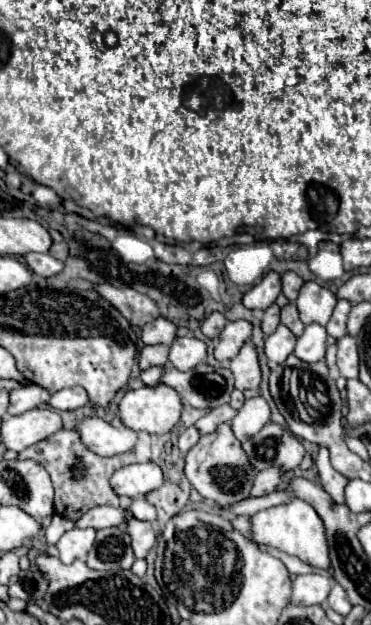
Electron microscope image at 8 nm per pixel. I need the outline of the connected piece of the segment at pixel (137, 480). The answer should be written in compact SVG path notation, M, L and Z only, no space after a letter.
M152 461L126 465L126 467L118 469L110 479L112 489L120 497L146 495L146 493L158 489L162 483L164 483L162 469Z

